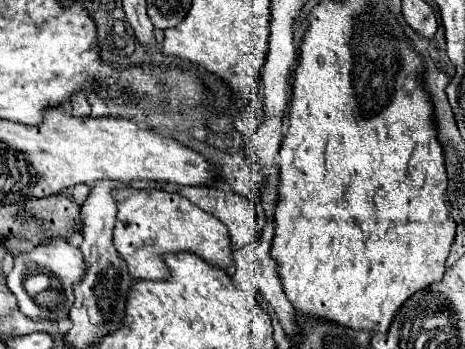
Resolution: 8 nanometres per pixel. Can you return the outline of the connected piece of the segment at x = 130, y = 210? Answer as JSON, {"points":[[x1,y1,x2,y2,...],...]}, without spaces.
{"points":[[121,189,115,193,117,199,117,223,113,229,115,249,121,253,129,267,129,275,133,279,145,281,165,281,171,273,165,265,167,253,189,251,201,255,203,261,215,265,223,271,233,273,233,249,227,227,211,217,209,213,197,209,179,193,167,193,161,189]]}

